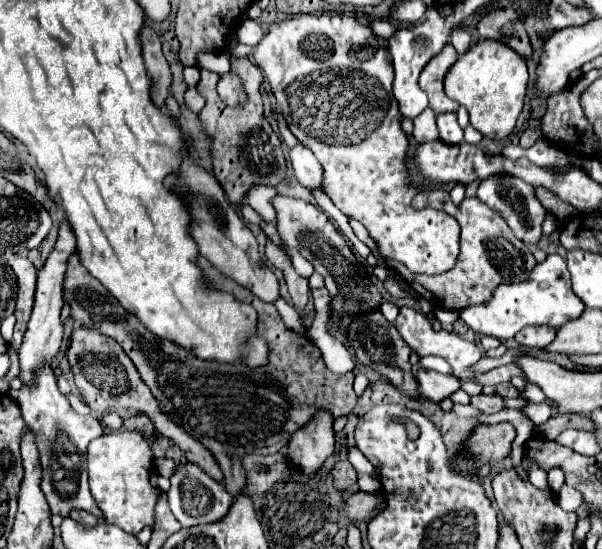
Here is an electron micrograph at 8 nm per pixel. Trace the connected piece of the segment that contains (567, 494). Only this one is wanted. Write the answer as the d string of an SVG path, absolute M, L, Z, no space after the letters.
M562 486L562 488L558 490L558 504L560 504L562 508L574 512L574 510L578 510L578 508L584 504L584 496L582 496L578 490L570 488L570 486Z

